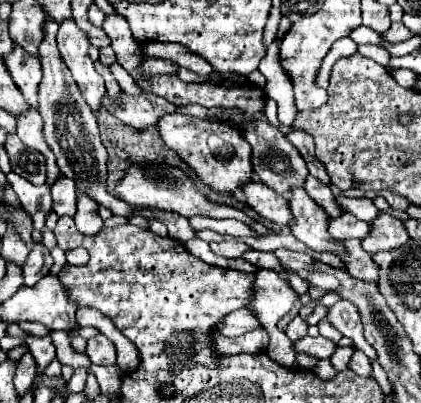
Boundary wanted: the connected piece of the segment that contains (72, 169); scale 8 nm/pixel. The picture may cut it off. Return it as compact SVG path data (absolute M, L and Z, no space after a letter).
M46 18L46 24L44 24L44 30L46 30L46 36L40 44L40 62L42 62L42 82L40 82L40 116L44 120L44 128L42 128L42 134L44 134L44 140L48 142L48 146L52 148L56 160L58 160L58 166L60 166L60 172L66 176L66 178L72 178L74 184L76 184L76 190L78 192L84 192L88 194L92 200L96 200L100 206L104 208L110 208L110 210L116 210L112 204L112 194L106 192L106 178L108 178L108 170L106 170L106 162L108 162L108 154L106 154L106 148L100 140L100 130L98 130L98 122L96 122L96 116L92 114L90 106L82 100L80 92L78 92L78 86L76 82L72 80L70 76L70 70L66 68L58 48L56 48L56 32L58 32L58 24L50 18Z

